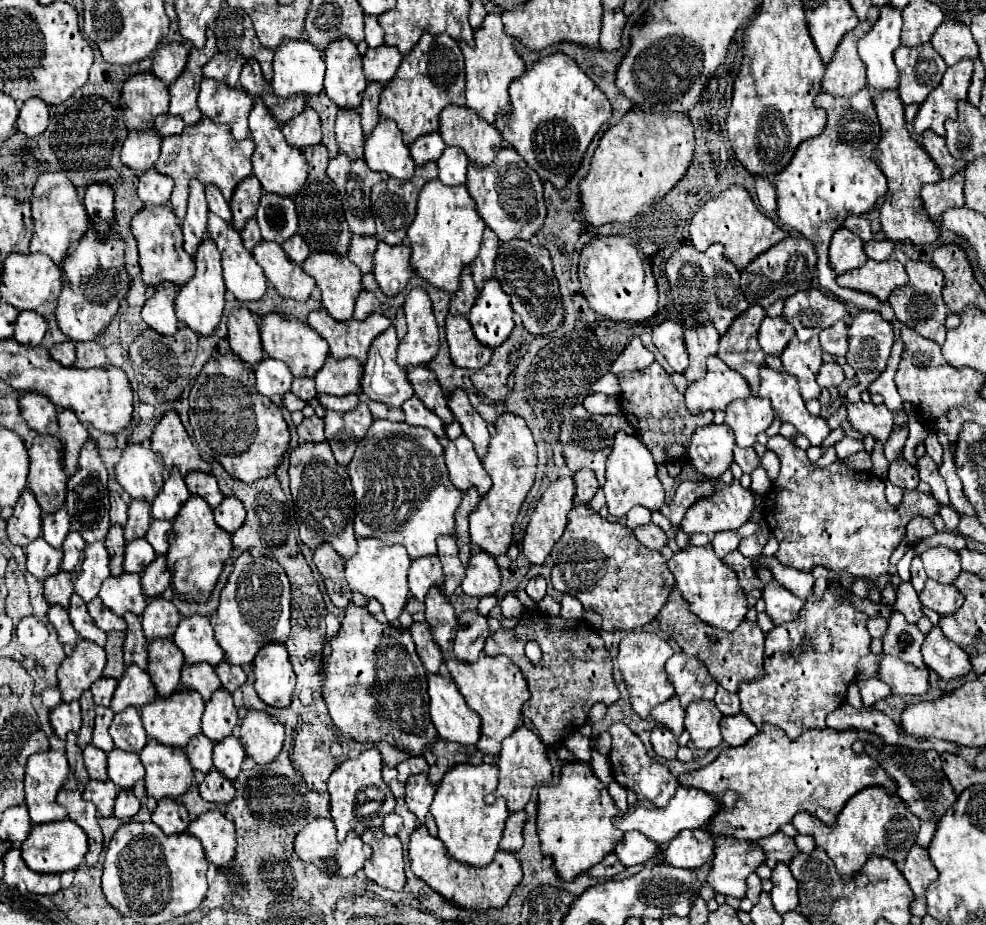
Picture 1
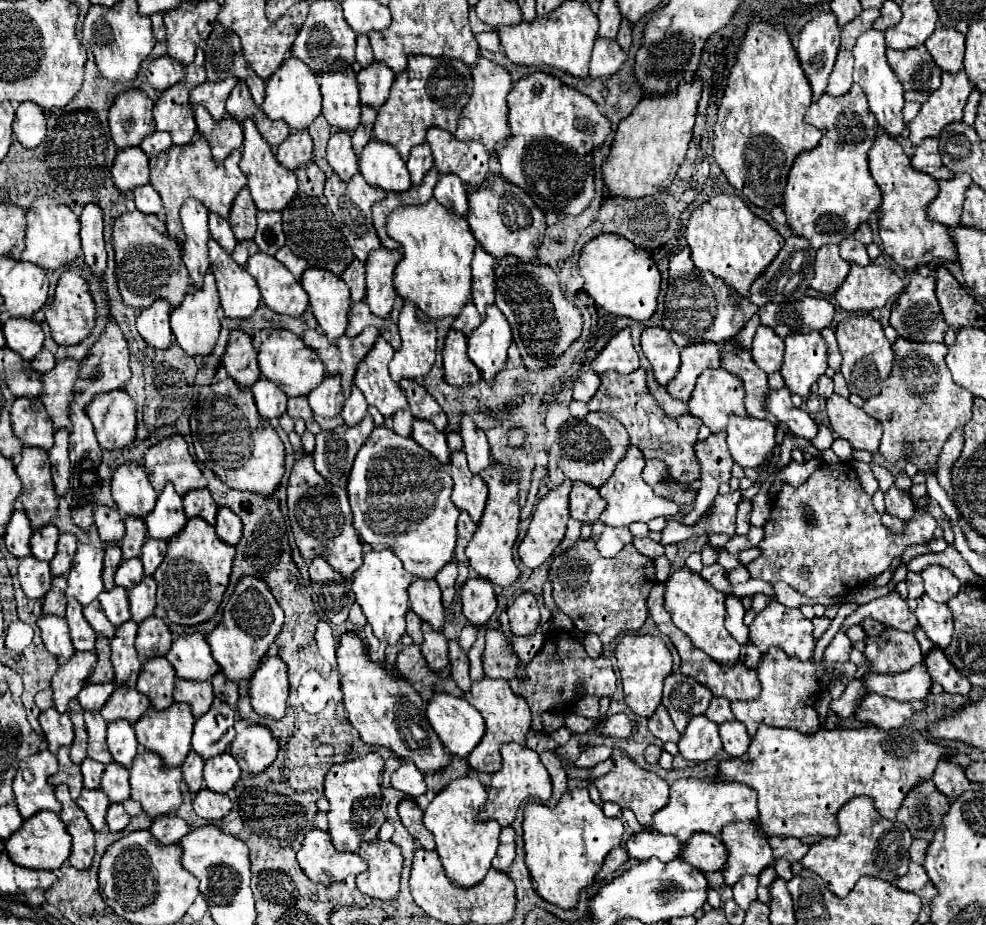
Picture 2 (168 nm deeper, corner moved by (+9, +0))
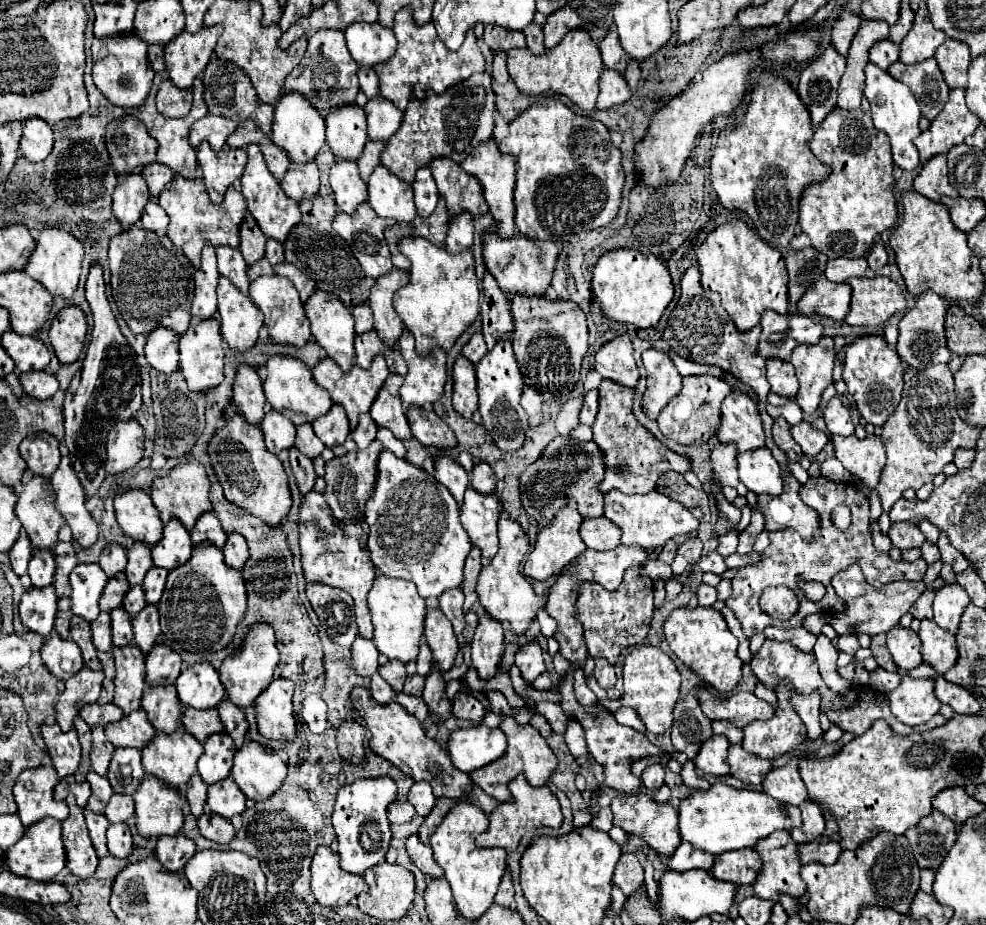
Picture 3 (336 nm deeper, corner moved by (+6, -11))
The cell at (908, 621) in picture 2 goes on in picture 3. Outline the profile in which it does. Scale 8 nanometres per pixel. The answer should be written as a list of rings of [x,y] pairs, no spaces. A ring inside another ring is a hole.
[[[894,627],[886,633],[888,637],[888,649],[894,655],[894,663],[902,671],[910,671],[922,663],[920,655],[920,637],[916,631],[906,627]]]

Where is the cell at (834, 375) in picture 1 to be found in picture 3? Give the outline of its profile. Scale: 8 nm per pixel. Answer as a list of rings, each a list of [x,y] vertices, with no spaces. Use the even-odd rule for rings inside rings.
[[[832,397],[824,409],[824,421],[832,435],[854,435],[854,423],[850,419],[850,411],[840,397]]]

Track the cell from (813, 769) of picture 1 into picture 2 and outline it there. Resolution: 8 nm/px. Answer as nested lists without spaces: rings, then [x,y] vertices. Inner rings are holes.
[[[761,726],[751,740],[749,750],[741,758],[731,758],[721,762],[719,778],[737,780],[753,786],[759,794],[759,826],[769,836],[839,836],[837,812],[843,804],[847,804],[855,796],[869,796],[875,802],[875,810],[887,818],[895,820],[897,810],[901,808],[905,796],[921,782],[933,776],[933,770],[941,758],[949,758],[953,748],[931,742],[923,732],[915,728],[899,728],[897,730],[879,730],[875,726],[863,726],[855,730],[821,728],[813,736],[805,736],[801,732],[793,732],[789,728],[773,728]]]

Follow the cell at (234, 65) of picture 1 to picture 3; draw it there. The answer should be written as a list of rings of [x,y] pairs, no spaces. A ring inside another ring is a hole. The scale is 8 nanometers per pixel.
[[[206,115],[204,119],[198,119],[192,125],[190,143],[198,147],[202,141],[208,141],[210,147],[218,151],[226,145],[226,139],[234,129],[236,129],[236,123],[232,119],[224,119],[218,115]]]

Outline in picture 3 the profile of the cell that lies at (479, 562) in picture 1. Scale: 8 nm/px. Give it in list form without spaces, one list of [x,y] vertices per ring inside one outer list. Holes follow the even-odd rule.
[[[480,611],[470,651],[472,651],[472,667],[476,667],[482,679],[488,679],[496,673],[496,667],[500,665],[504,651],[502,641],[504,631],[500,621],[494,621],[486,611]]]

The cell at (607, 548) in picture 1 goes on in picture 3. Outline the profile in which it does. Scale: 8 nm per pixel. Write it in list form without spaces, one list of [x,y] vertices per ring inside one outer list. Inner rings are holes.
[[[642,565],[630,567],[626,581],[616,591],[608,591],[600,587],[600,583],[580,585],[576,599],[576,619],[584,627],[584,641],[592,657],[604,657],[610,663],[616,663],[626,647],[644,643],[654,611],[652,589],[654,583],[652,579],[648,579],[648,575],[644,575]]]

